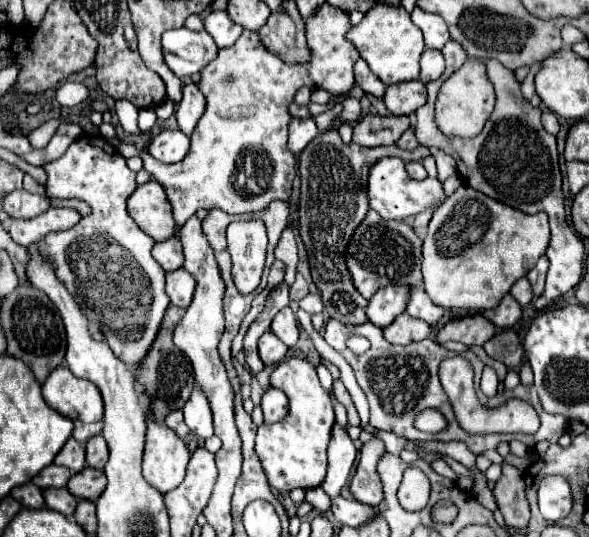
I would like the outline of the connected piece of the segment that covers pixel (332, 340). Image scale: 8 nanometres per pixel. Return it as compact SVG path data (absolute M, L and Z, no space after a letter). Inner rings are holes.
M328 319L326 321L326 333L324 333L324 339L330 347L334 347L354 369L354 375L358 379L358 385L362 387L368 403L370 403L370 427L374 429L382 429L382 431L394 431L396 435L402 435L410 441L428 441L428 439L434 439L434 441L464 441L468 445L468 449L476 455L488 451L488 449L496 449L498 443L502 441L512 441L512 439L518 439L522 443L526 443L534 453L540 453L544 455L546 449L556 443L564 433L566 433L566 427L568 427L568 419L564 415L550 415L542 409L540 401L538 401L538 395L534 391L534 387L524 387L524 385L518 385L514 391L506 391L502 395L496 395L492 399L484 397L482 391L480 391L480 379L478 379L478 367L480 367L480 375L482 375L482 369L484 369L484 363L474 355L474 353L462 353L462 357L466 357L472 367L474 367L474 385L476 385L476 395L480 399L480 403L484 407L498 407L498 403L506 403L506 399L526 399L528 403L532 403L532 407L538 411L540 415L540 429L534 433L534 435L504 435L504 433L494 433L494 435L466 435L466 431L462 431L462 427L458 427L458 419L454 415L454 409L440 385L440 379L438 379L438 365L440 361L446 357L446 349L442 345L438 345L436 341L432 339L424 339L420 343L410 343L406 347L402 345L390 345L384 335L382 335L382 329L372 325L372 323L364 323L364 325L344 325L344 323L338 323L334 319ZM352 335L362 335L362 337L368 337L370 341L370 349L362 355L356 355L354 351L350 351L346 347L346 339L352 337ZM428 407L434 407L434 409L440 409L446 419L448 419L448 429L444 433L438 433L438 435L428 435L428 433L422 433L414 427L414 421L416 421L416 415Z

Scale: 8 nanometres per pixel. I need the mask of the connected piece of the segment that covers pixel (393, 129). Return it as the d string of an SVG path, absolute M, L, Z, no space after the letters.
M364 115L354 125L352 143L362 147L378 147L378 145L394 145L396 139L410 127L408 117L398 115Z

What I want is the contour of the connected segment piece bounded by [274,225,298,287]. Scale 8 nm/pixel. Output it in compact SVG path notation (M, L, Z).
M290 225L282 231L280 241L278 241L276 249L274 249L274 255L282 263L286 263L284 282L288 283L288 286L291 287L295 282L298 253L296 253L296 239L294 239L294 233L292 233Z

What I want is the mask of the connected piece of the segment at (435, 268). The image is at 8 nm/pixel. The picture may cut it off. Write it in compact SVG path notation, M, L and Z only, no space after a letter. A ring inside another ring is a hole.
M462 185L434 211L428 225L422 247L424 291L448 311L454 307L494 309L510 287L538 263L546 245L550 245L546 213L528 215Z

